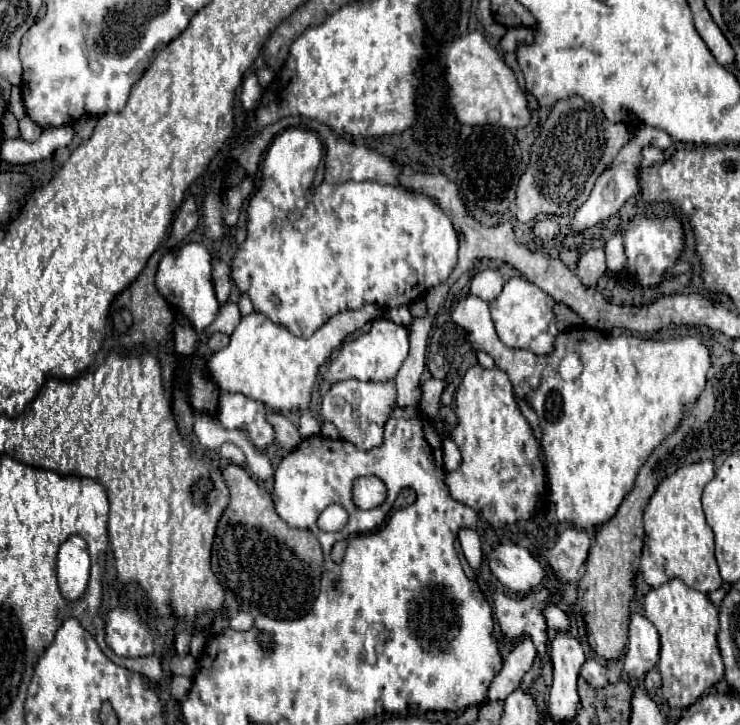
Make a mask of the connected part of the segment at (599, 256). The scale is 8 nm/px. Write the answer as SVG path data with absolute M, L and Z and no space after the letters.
M589 250L575 268L577 278L581 280L581 284L585 288L593 288L597 284L597 280L605 274L607 266L605 266L605 254L603 250Z

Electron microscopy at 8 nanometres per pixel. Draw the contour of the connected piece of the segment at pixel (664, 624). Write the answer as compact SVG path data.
M671 578L659 588L651 588L643 606L645 616L661 636L661 658L657 664L663 678L661 694L671 708L687 708L723 678L723 660L717 646L717 608L703 592L691 590L679 578Z

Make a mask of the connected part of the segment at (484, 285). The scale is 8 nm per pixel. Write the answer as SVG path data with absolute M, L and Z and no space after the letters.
M485 269L471 280L471 294L483 298L485 302L491 302L493 298L499 296L503 288L503 278L499 270Z

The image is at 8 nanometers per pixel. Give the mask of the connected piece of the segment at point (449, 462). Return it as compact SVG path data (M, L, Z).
M443 438L443 460L445 460L445 468L449 472L459 468L461 454L459 454L459 448L455 446L455 442L451 438Z

